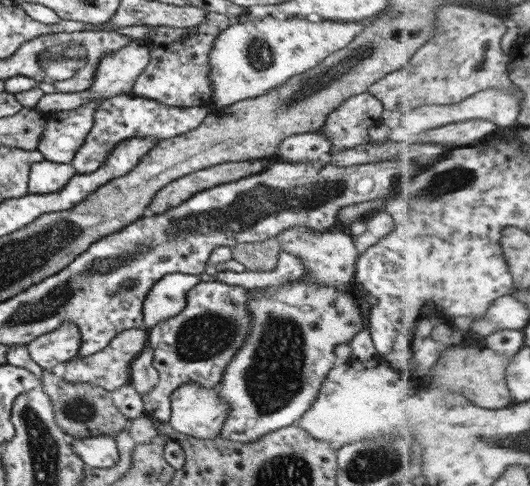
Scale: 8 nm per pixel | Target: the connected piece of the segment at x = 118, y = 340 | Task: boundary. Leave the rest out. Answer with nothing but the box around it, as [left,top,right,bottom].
[62,327,149,392]

